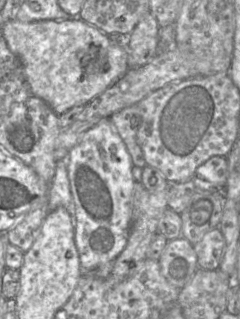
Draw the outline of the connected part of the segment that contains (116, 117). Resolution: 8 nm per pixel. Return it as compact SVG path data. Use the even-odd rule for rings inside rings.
M136 105L126 107L112 114L109 118L119 136L126 145L134 166L143 168L146 162L139 147L136 134L139 127L139 116Z

